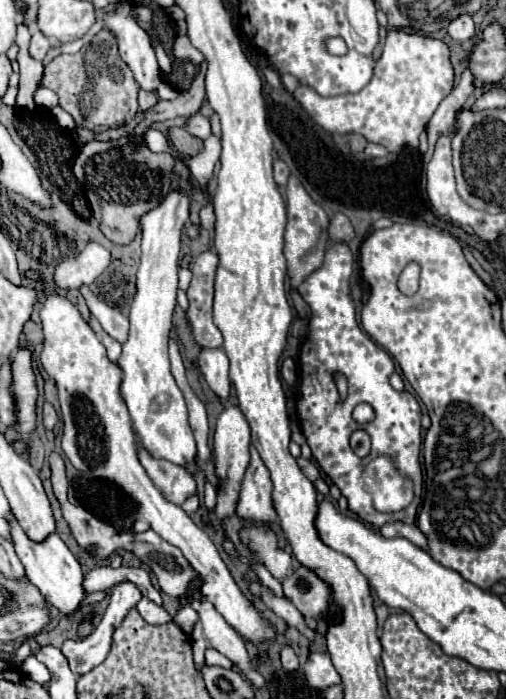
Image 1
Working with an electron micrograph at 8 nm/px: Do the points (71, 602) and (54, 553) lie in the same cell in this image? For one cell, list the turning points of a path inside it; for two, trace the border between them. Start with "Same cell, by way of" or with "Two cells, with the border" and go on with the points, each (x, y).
Same cell, by way of (56, 578)

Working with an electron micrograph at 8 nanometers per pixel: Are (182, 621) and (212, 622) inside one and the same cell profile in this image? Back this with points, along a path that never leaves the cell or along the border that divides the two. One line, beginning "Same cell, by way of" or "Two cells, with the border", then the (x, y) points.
Two cells, with the border (184, 597), (187, 599), (189, 607), (194, 612), (197, 612), (198, 615), (197, 622), (194, 624), (194, 629), (191, 633)

